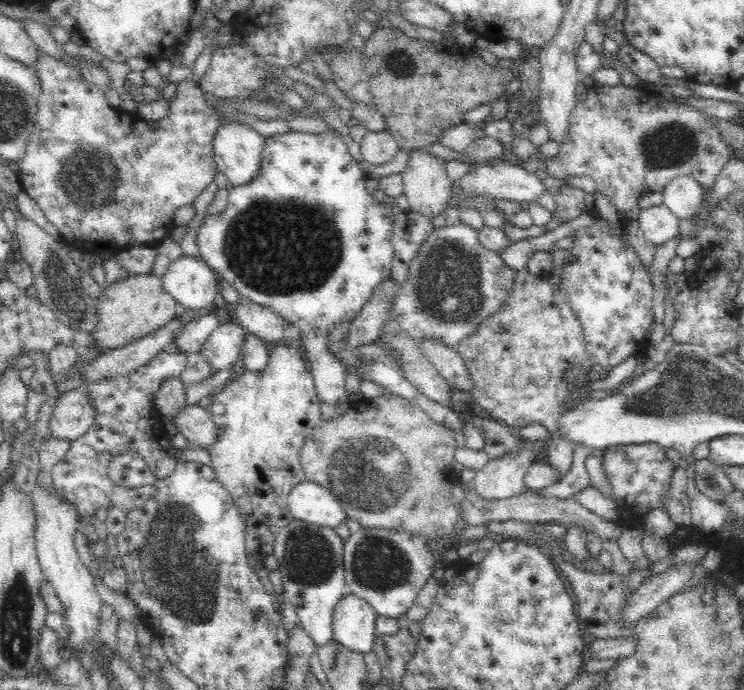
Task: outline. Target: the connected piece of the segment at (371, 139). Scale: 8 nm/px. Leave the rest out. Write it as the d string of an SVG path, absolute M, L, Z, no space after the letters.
M367 131L359 145L363 159L374 165L392 160L399 149L390 132Z

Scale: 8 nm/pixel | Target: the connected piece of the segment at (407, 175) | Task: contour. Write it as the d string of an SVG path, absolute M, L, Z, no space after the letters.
M412 151L401 175L404 183L403 193L409 200L408 210L431 219L450 207L450 202L454 198L455 180L446 174L443 160L439 155L432 155L428 151Z

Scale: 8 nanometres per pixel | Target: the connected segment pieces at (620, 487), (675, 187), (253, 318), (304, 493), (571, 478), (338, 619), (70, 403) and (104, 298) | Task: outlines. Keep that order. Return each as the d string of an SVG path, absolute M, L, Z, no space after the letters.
M655 443L608 448L602 456L602 464L614 490L613 500L618 506L625 502L630 509L636 506L640 513L656 506L662 508L660 498L668 489L672 476L672 462L665 453L666 448Z
M690 173L675 174L662 190L663 203L677 217L690 218L700 212L703 188Z
M240 300L240 304L232 308L234 316L244 324L249 335L256 337L266 347L271 349L289 343L284 336L287 324L272 310L244 300Z
M308 480L290 492L287 503L295 520L318 528L334 530L347 520L339 499L329 489Z
M584 446L574 448L570 472L559 482L546 486L542 490L532 490L532 492L544 492L544 494L552 494L558 498L567 498L585 489L590 484L590 478L585 468L585 458L591 453L592 449L584 448Z
M346 593L336 605L333 617L334 639L359 653L372 650L377 637L378 613L368 601Z
M80 389L61 393L55 404L48 430L53 440L64 440L68 443L84 436L92 422L92 409L87 396Z
M153 273L124 278L108 284L106 294L100 296L96 303L101 324L94 334L99 339L99 347L109 349L126 347L145 338L158 328L164 327L184 308L170 291L164 289L162 275L156 276Z

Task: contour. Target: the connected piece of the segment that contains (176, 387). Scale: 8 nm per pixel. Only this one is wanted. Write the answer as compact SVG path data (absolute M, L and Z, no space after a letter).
M171 379L163 383L157 392L155 401L156 410L161 416L163 427L168 437L180 432L178 430L178 412L184 412L188 408L186 389L180 379Z

